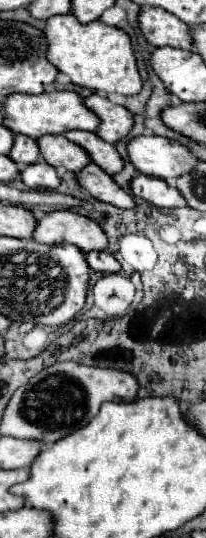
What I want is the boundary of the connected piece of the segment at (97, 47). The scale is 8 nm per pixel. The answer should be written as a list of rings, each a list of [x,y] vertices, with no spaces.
[[[51,16],[45,26],[47,34],[47,58],[65,72],[73,84],[89,88],[99,94],[139,94],[143,88],[143,80],[137,68],[135,52],[131,46],[131,38],[125,30],[109,26],[101,20],[81,24],[75,16]]]

